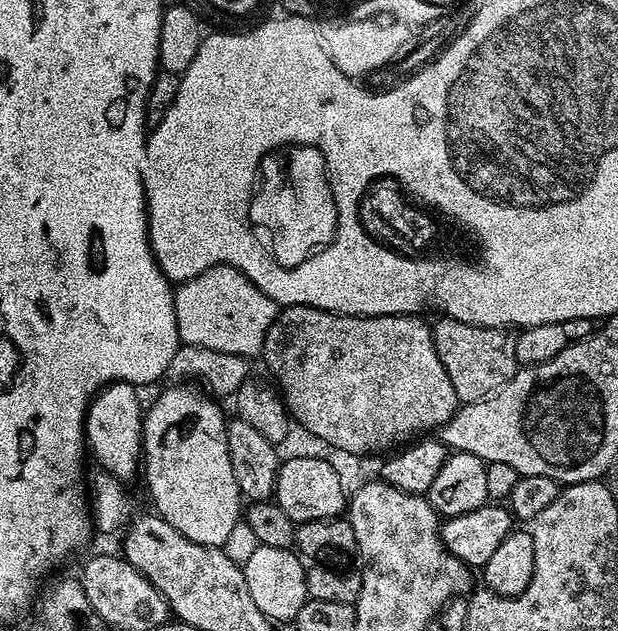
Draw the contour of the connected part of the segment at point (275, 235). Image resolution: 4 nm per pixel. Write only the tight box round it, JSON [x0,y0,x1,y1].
[250,145,338,265]

